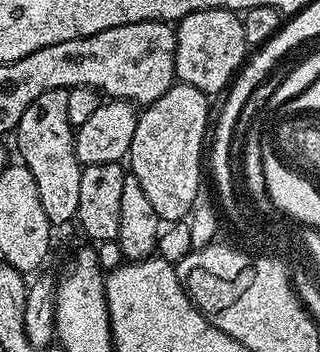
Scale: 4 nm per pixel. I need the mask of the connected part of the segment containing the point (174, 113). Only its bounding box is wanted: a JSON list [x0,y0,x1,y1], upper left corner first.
[129,82,209,221]

